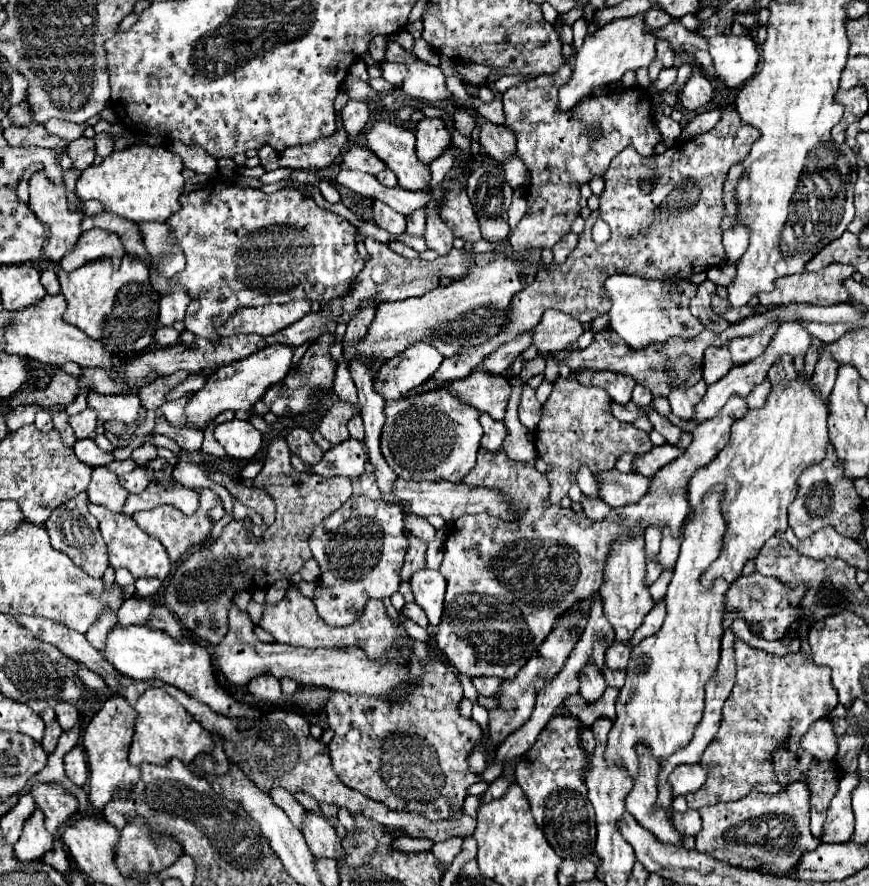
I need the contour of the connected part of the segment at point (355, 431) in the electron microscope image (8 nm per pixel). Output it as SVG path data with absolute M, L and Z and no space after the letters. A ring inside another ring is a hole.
M353 416L347 426L349 426L351 438L357 438L357 440L363 440L363 438L365 438L365 430L363 430L363 420L361 420L361 416Z

